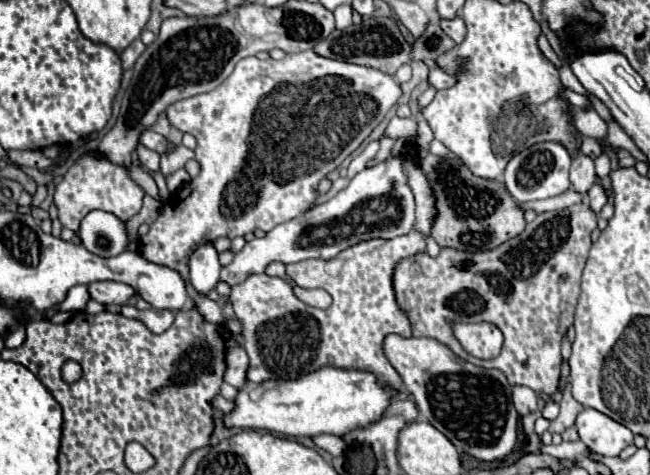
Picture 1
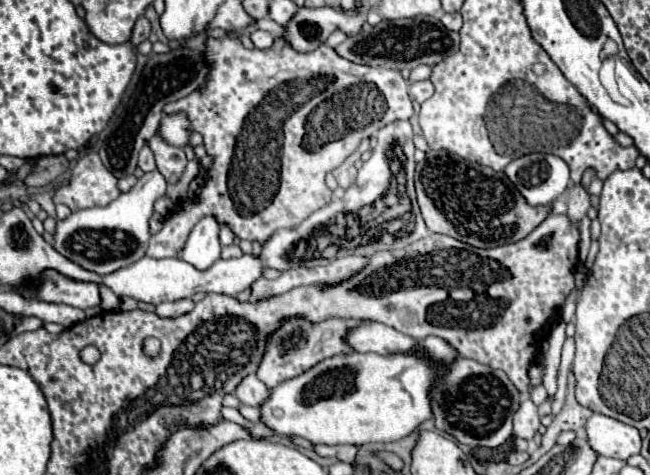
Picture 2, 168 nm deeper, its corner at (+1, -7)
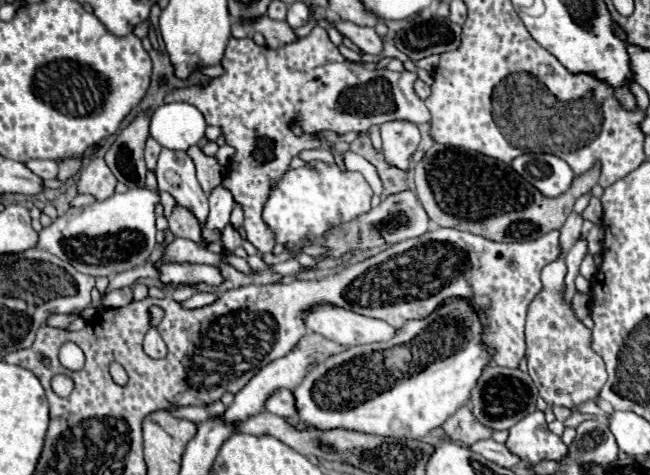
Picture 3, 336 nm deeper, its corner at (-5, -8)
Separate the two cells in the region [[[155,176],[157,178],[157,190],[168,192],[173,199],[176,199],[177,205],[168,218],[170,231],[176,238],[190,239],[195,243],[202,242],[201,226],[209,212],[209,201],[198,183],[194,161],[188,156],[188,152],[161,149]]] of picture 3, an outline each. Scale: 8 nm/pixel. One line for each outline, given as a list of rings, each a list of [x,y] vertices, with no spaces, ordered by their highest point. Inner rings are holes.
[[[161,149],[155,176],[157,190],[168,192],[176,199],[176,204],[191,209],[203,225],[209,212],[209,201],[198,183],[194,161],[188,152]]]
[[[176,205],[168,218],[169,229],[176,238],[185,238],[195,243],[202,242],[201,223],[191,209]]]

